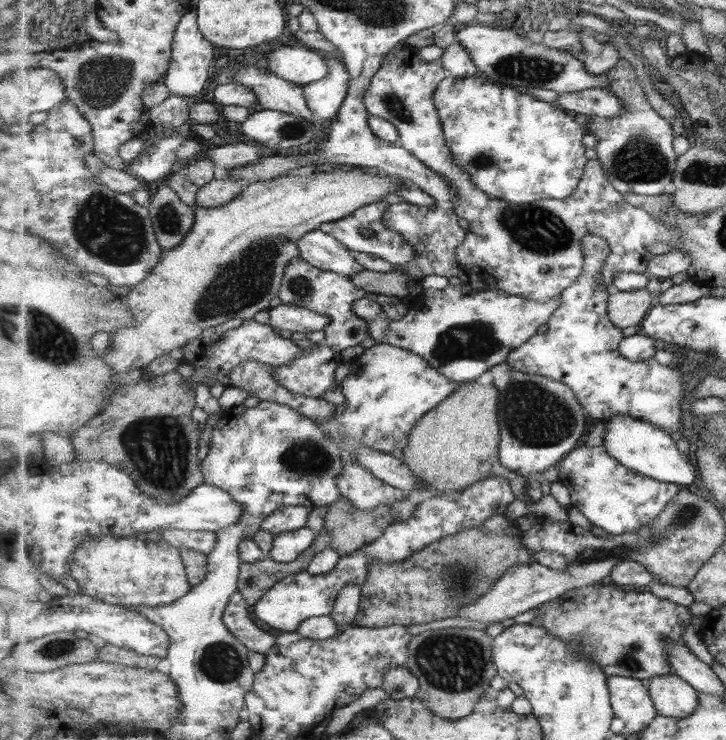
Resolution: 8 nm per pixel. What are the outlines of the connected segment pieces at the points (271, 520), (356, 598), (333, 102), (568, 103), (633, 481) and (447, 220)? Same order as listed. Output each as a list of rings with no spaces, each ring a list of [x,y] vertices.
[[[305,505],[286,506],[267,515],[261,530],[277,536],[285,532],[294,532],[307,527],[307,518],[311,508]]]
[[[349,583],[336,600],[334,611],[330,614],[339,623],[339,632],[335,636],[343,634],[343,631],[351,624],[355,624],[361,600],[363,598],[362,586],[359,583]]]
[[[324,54],[329,59],[329,76],[313,84],[303,85],[309,108],[318,118],[337,118],[350,90],[350,72],[340,57]]]
[[[590,88],[577,93],[560,94],[555,105],[575,112],[578,117],[585,115],[615,118],[623,114],[625,103],[617,97],[615,91],[605,88]]]
[[[581,445],[569,452],[559,464],[559,482],[570,488],[572,506],[609,535],[635,532],[653,523],[665,507],[679,494],[683,486],[655,480],[637,473],[609,455],[607,447]]]
[[[409,201],[391,204],[383,218],[385,224],[389,229],[401,233],[419,253],[417,261],[400,268],[400,271],[413,279],[423,279],[429,275],[459,278],[463,267],[458,264],[456,252],[469,233],[468,229],[459,224],[459,217],[449,205],[417,206]]]

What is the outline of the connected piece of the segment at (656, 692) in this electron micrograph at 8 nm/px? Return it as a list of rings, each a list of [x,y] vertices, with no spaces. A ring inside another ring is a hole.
[[[675,673],[649,678],[647,684],[660,715],[687,718],[699,708],[699,691]]]

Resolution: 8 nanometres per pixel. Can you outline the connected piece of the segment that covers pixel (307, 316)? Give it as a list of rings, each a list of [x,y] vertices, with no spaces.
[[[281,303],[270,308],[270,324],[275,330],[300,333],[323,331],[330,326],[330,317],[318,314],[310,308]]]

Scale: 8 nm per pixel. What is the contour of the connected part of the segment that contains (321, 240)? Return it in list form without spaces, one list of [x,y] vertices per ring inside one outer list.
[[[313,230],[299,240],[299,258],[312,266],[337,272],[339,275],[353,277],[363,271],[363,266],[356,260],[356,253],[334,236],[322,230]]]

